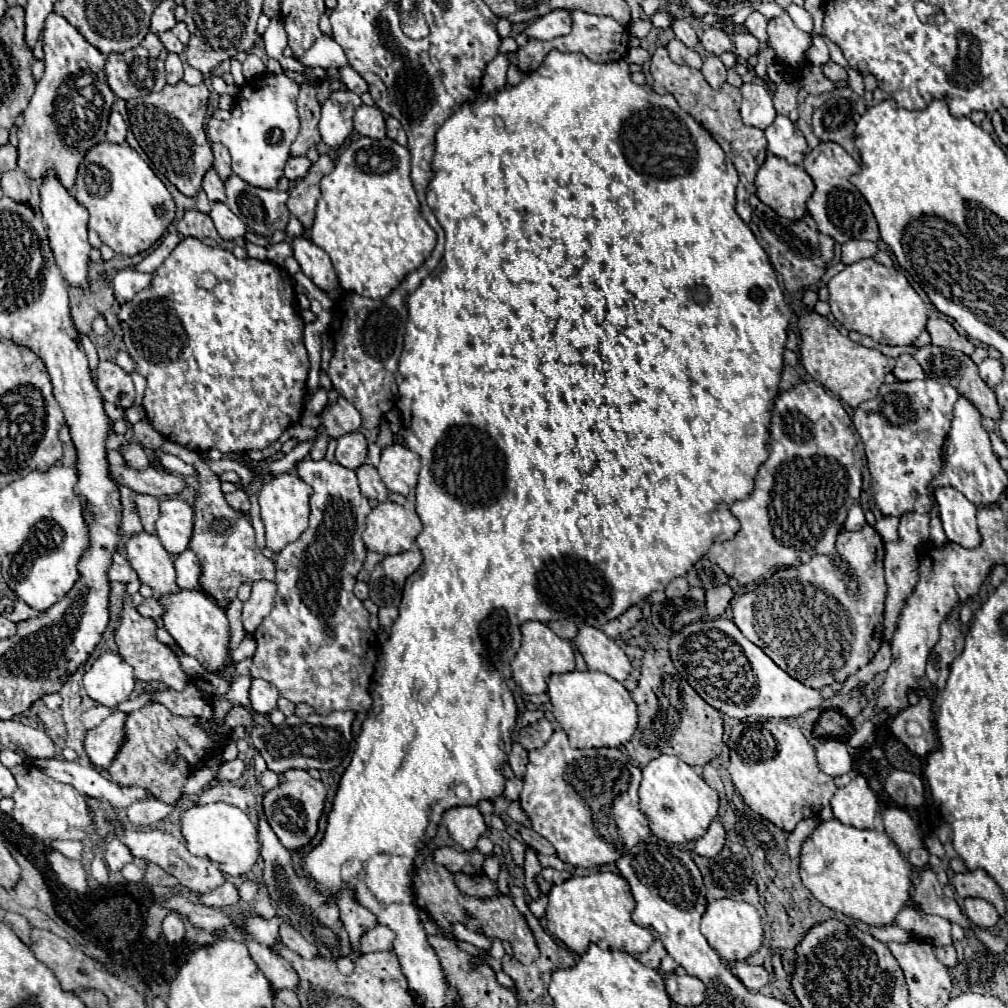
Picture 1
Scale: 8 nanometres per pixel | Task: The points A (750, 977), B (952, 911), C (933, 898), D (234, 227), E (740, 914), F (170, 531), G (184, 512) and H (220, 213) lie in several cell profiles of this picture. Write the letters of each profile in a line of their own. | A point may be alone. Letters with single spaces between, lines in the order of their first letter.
A
B C
D H
E
F G

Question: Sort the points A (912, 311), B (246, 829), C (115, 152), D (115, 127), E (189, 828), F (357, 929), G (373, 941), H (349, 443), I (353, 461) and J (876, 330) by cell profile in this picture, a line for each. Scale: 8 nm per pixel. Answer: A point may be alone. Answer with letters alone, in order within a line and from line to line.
A J
B E
C
D
F
G
H I

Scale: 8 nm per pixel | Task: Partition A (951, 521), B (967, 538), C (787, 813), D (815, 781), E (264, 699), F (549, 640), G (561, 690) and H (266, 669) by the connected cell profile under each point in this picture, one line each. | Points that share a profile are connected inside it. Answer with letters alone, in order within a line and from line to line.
A B
C D
E
F
G
H

